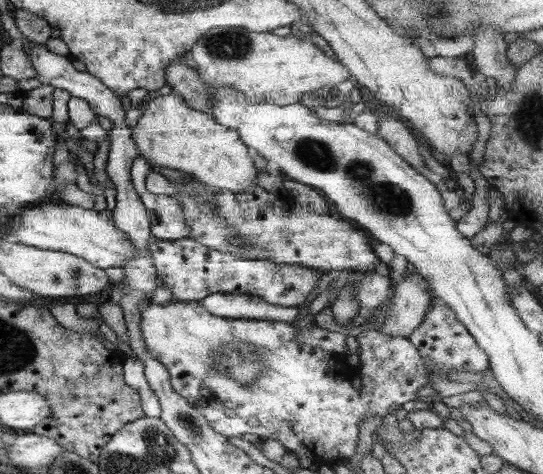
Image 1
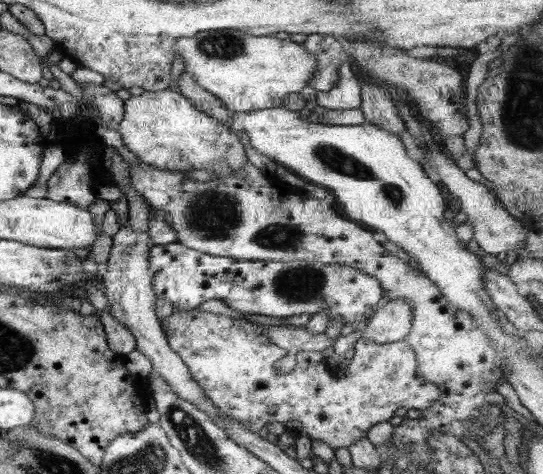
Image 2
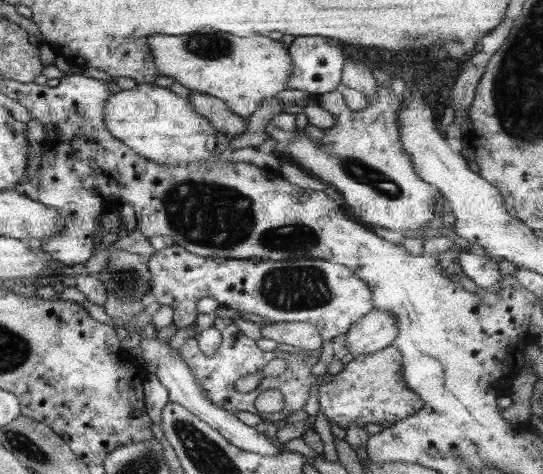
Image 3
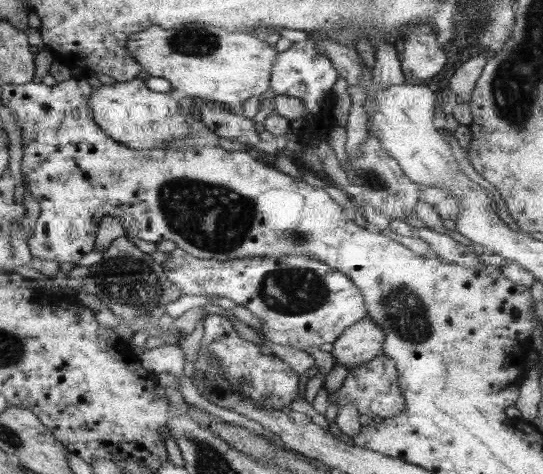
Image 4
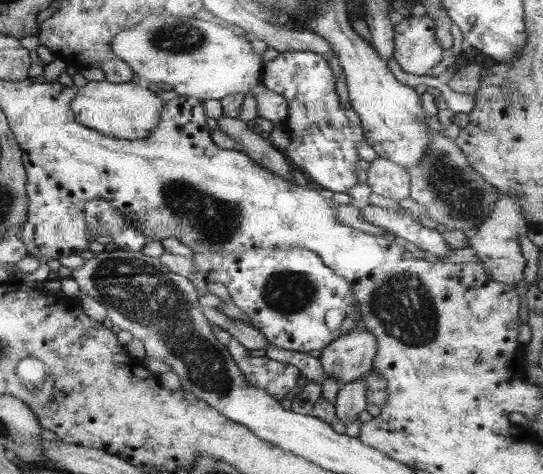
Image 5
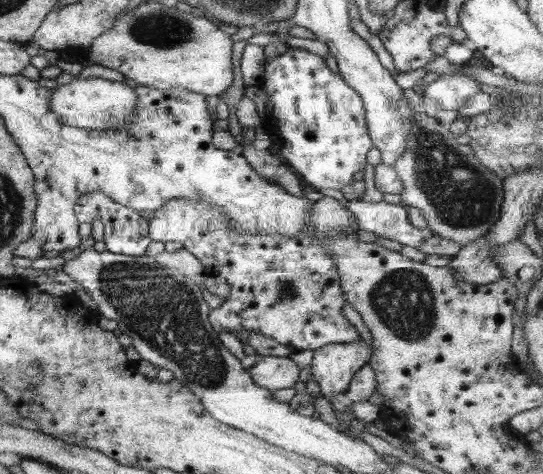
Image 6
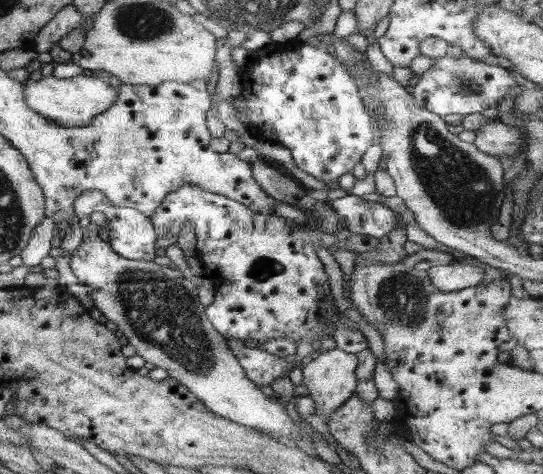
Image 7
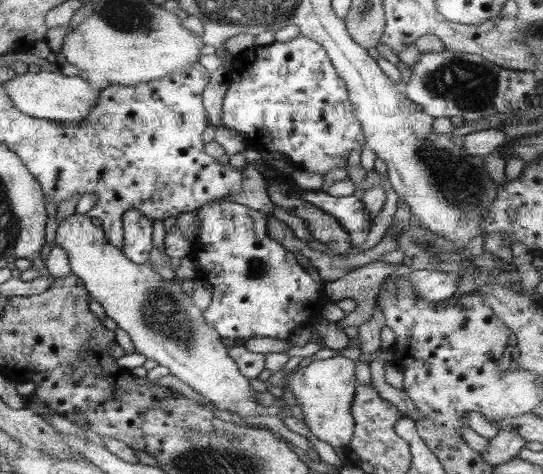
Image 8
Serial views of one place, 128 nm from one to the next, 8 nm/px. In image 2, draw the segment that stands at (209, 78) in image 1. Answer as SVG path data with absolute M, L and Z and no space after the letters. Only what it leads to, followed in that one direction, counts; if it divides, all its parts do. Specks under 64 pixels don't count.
M236 29L205 30L190 38L178 38L174 50L175 54L186 62L186 74L202 88L215 94L232 113L282 107L288 94L302 92L317 71L317 58L312 56L302 43L273 35L252 36Z

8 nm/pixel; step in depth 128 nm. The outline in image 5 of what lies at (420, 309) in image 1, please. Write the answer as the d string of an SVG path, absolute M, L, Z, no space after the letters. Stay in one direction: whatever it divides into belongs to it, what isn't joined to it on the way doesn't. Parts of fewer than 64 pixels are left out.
M361 321L356 329L326 346L319 360L326 378L346 384L364 378L373 370L377 349L376 336Z

